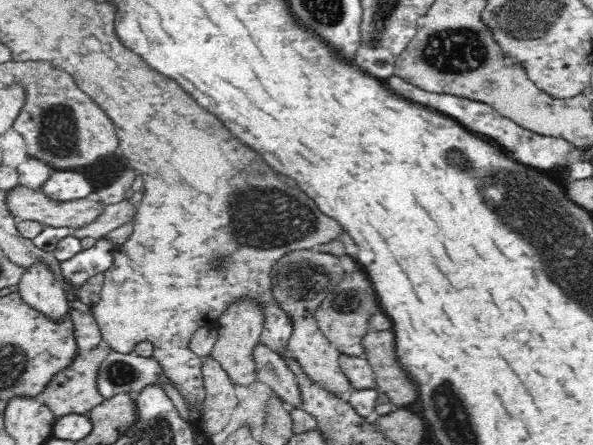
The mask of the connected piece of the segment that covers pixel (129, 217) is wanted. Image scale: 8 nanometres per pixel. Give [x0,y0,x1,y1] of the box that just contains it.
[73,200,137,238]

